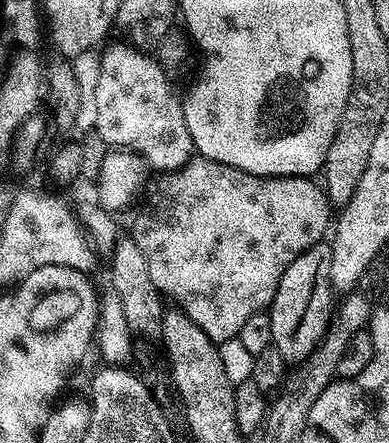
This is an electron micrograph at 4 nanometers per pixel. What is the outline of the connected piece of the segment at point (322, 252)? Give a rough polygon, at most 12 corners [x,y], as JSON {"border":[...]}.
{"border":[[331,243],[298,254],[272,299],[272,346],[288,366],[328,333]]}

